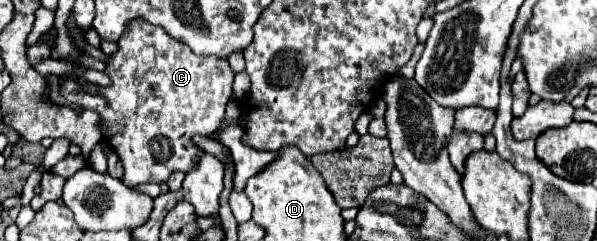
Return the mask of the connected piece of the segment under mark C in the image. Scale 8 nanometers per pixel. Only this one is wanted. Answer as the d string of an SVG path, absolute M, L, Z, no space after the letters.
M141 17L129 21L125 35L119 39L119 49L105 65L105 73L111 77L109 87L97 87L97 93L83 93L81 83L65 77L61 81L61 95L67 103L77 103L83 109L97 111L101 117L101 133L123 161L123 181L131 187L139 183L161 183L167 181L173 171L187 173L193 167L201 149L191 141L191 137L211 135L219 129L225 117L225 105L233 93L235 77L227 59L195 55L189 45L171 37L163 27L151 25Z

